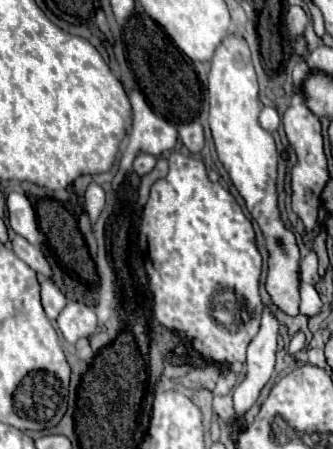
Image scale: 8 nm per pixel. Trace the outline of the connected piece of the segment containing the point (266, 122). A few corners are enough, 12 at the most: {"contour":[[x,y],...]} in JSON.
{"contour":[[264,108],[260,124],[274,134],[280,124],[276,108]]}

